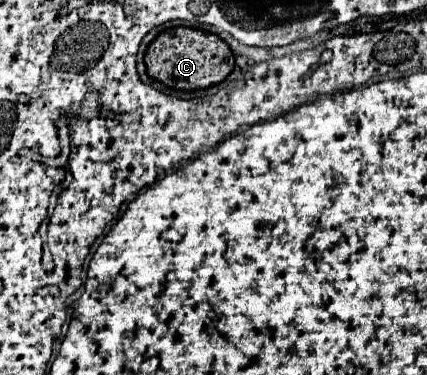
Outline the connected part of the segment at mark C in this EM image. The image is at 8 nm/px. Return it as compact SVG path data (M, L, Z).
M177 26L177 28L163 30L149 44L147 54L145 54L145 64L147 64L149 76L159 80L167 88L201 90L201 88L209 88L209 86L223 82L235 66L235 56L229 44L221 40L217 34Z

